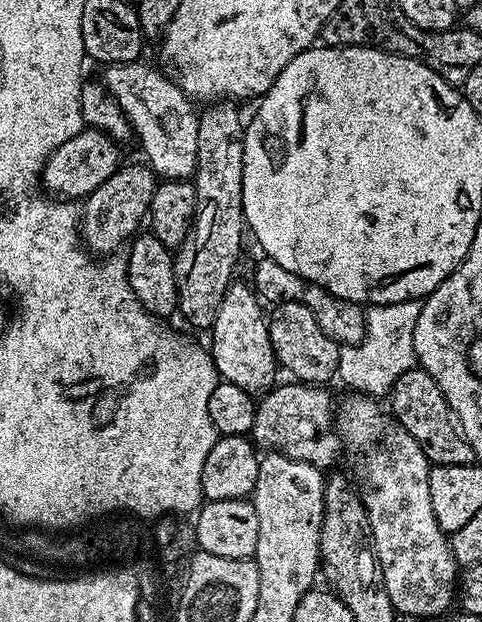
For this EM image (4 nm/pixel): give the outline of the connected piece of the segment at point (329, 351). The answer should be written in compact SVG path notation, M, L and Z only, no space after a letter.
M285 302L274 305L270 309L267 322L269 338L275 351L275 358L280 369L292 372L296 381L316 386L330 385L330 380L334 381L339 375L339 349L340 345L325 330L321 330L321 325L317 323L317 318L313 318L313 310L309 306L301 306L301 302Z

